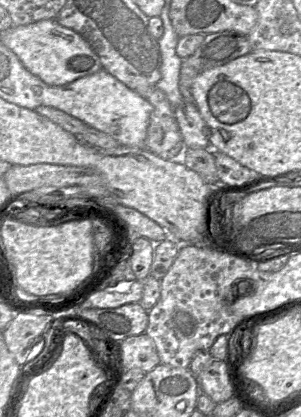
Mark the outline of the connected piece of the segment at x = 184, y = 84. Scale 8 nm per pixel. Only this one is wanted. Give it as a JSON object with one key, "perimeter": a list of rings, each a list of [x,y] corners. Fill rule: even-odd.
{"perimeter":[[[233,31],[205,35],[203,43],[195,53],[183,59],[181,64],[180,92],[184,101],[193,103],[191,87],[196,76],[249,52],[251,52],[251,47],[246,35]]]}

